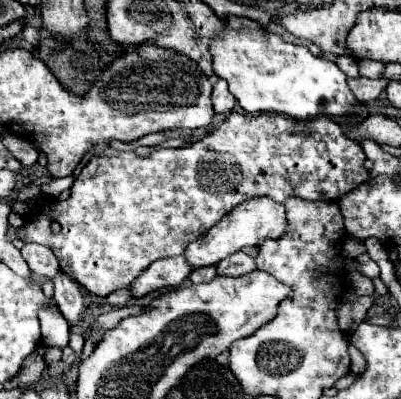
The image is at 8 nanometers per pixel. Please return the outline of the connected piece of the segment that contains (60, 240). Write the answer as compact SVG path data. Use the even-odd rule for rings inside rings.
M233 112L217 130L183 148L165 148L149 156L137 156L135 152L119 152L107 146L83 166L65 202L53 204L49 212L25 220L25 238L49 246L61 264L61 272L69 274L91 294L105 298L115 290L129 288L151 262L183 254L189 242L201 238L233 206L255 196L271 196L275 202L285 202L291 196L311 202L341 198L369 178L363 162L363 148L349 140L341 126L327 116L311 120L309 134L303 134L295 120L279 114L243 116ZM51 220L61 224L59 234L51 232Z

